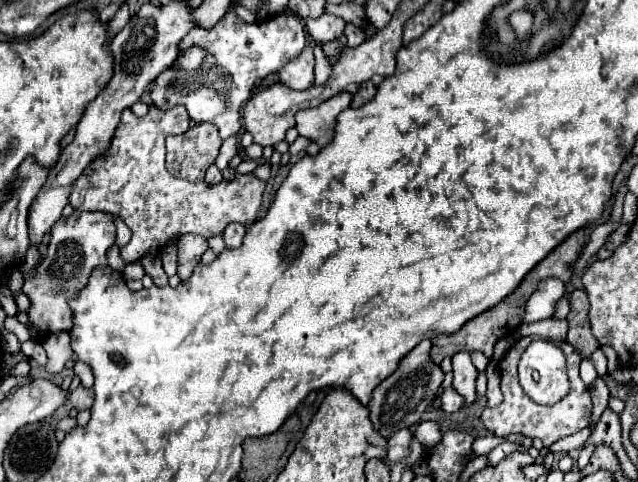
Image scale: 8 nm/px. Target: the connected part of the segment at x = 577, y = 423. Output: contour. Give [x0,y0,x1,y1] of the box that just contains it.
[482,335,592,447]

